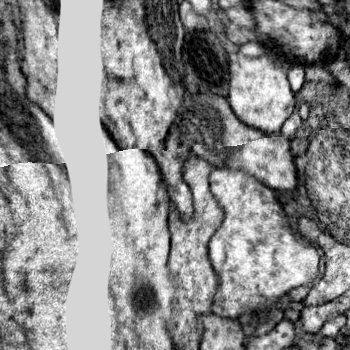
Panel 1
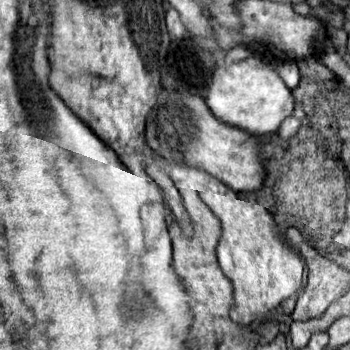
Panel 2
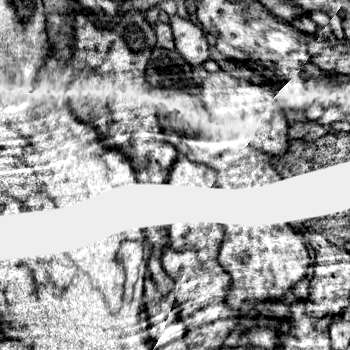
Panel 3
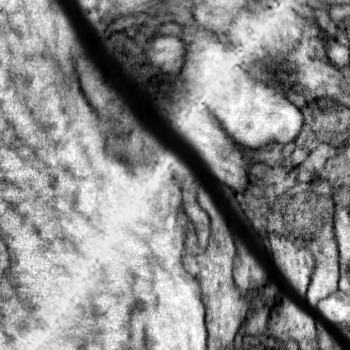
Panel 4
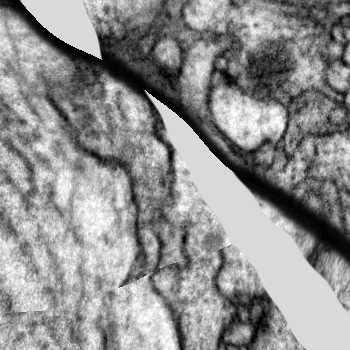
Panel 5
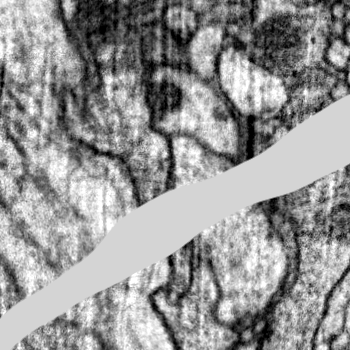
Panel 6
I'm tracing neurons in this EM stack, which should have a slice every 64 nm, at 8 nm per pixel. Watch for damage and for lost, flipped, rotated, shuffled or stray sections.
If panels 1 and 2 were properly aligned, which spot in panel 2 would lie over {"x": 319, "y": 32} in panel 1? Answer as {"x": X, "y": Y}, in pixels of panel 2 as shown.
{"x": 303, "y": 24}

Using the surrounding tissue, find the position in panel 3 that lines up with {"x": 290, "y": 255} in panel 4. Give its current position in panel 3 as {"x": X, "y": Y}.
{"x": 333, "y": 250}

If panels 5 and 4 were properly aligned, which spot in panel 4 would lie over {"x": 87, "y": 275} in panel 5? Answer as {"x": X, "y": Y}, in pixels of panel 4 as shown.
{"x": 130, "y": 253}

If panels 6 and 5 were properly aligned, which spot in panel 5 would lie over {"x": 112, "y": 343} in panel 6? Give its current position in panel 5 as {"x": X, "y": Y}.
{"x": 114, "y": 338}

